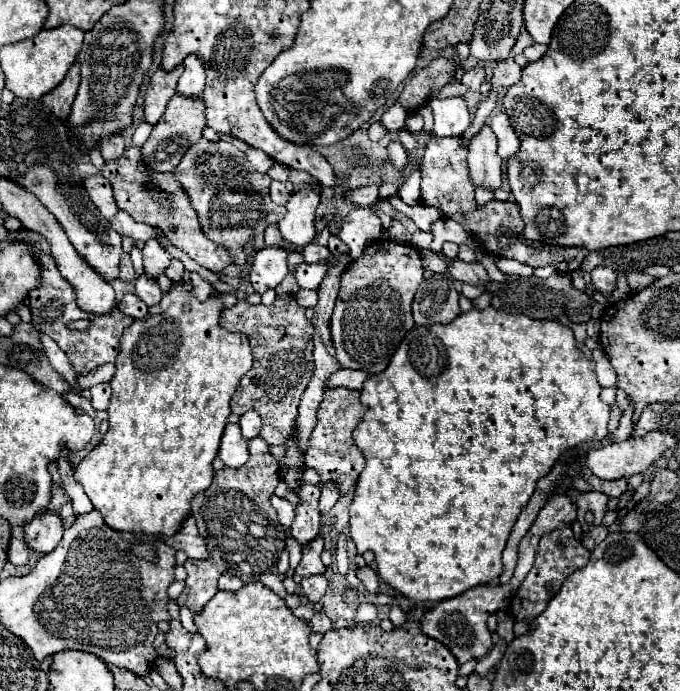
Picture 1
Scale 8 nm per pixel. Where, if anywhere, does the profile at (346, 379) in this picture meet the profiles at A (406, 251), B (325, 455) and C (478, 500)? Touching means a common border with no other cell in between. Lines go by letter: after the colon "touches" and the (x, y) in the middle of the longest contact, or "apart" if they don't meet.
A: touches (355, 369)
B: touches (344, 387)
C: touches (363, 382)

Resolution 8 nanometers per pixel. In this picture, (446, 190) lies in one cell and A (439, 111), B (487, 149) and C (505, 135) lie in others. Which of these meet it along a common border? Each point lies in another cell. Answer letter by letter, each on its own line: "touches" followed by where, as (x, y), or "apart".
A: touches (445, 136)
B: touches (468, 167)
C: apart

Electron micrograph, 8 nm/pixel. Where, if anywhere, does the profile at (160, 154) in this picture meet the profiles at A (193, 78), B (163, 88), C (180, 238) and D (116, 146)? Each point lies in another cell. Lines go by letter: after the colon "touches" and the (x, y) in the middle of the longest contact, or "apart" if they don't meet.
A: touches (188, 96)
B: touches (165, 108)
C: touches (149, 166)
D: apart

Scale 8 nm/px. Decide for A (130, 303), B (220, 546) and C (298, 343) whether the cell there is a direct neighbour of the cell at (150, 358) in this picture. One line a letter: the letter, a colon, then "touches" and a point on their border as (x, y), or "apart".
A: touches (143, 317)
B: touches (199, 492)
C: touches (251, 353)

